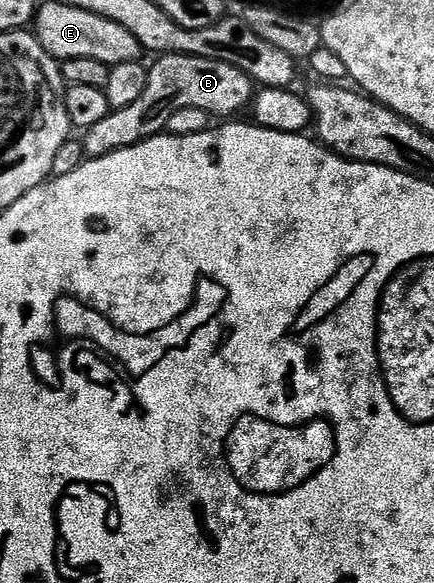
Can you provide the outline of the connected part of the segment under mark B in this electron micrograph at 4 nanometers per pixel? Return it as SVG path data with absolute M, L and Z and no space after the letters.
M161 55L158 56L154 60L155 64L150 64L149 70L147 72L147 80L145 81L145 89L141 92L141 97L137 97L137 101L133 101L133 105L125 105L124 107L117 107L111 110L102 121L97 121L97 125L93 125L88 129L88 131L82 132L81 142L83 145L83 153L87 159L100 159L101 157L105 157L109 153L113 153L114 151L120 151L121 149L125 149L126 147L132 147L133 145L137 145L138 143L144 143L146 139L151 138L153 135L160 134L166 128L167 122L169 121L169 117L173 117L173 113L177 113L177 109L201 109L209 116L218 117L218 115L227 115L223 117L235 117L238 111L245 112L252 106L252 100L256 96L257 92L257 84L254 79L249 78L245 72L241 69L237 69L233 65L229 65L225 61L209 61L205 57L193 57L192 55Z

